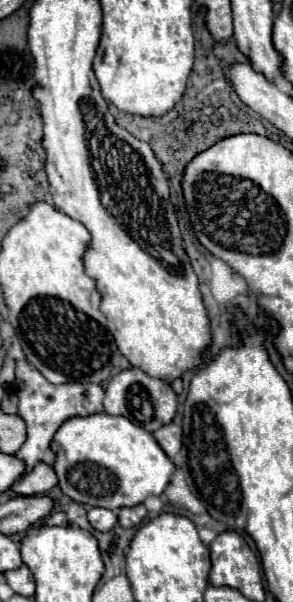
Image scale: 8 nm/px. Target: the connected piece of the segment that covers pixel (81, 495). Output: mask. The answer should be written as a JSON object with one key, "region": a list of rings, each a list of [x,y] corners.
{"region":[[[93,413],[87,417],[71,417],[67,419],[55,433],[51,441],[51,449],[55,453],[53,469],[59,479],[59,489],[81,505],[119,509],[143,503],[149,495],[161,495],[175,471],[171,459],[161,451],[157,441],[149,431],[139,425],[133,425],[125,417],[113,417],[107,413]]]}

